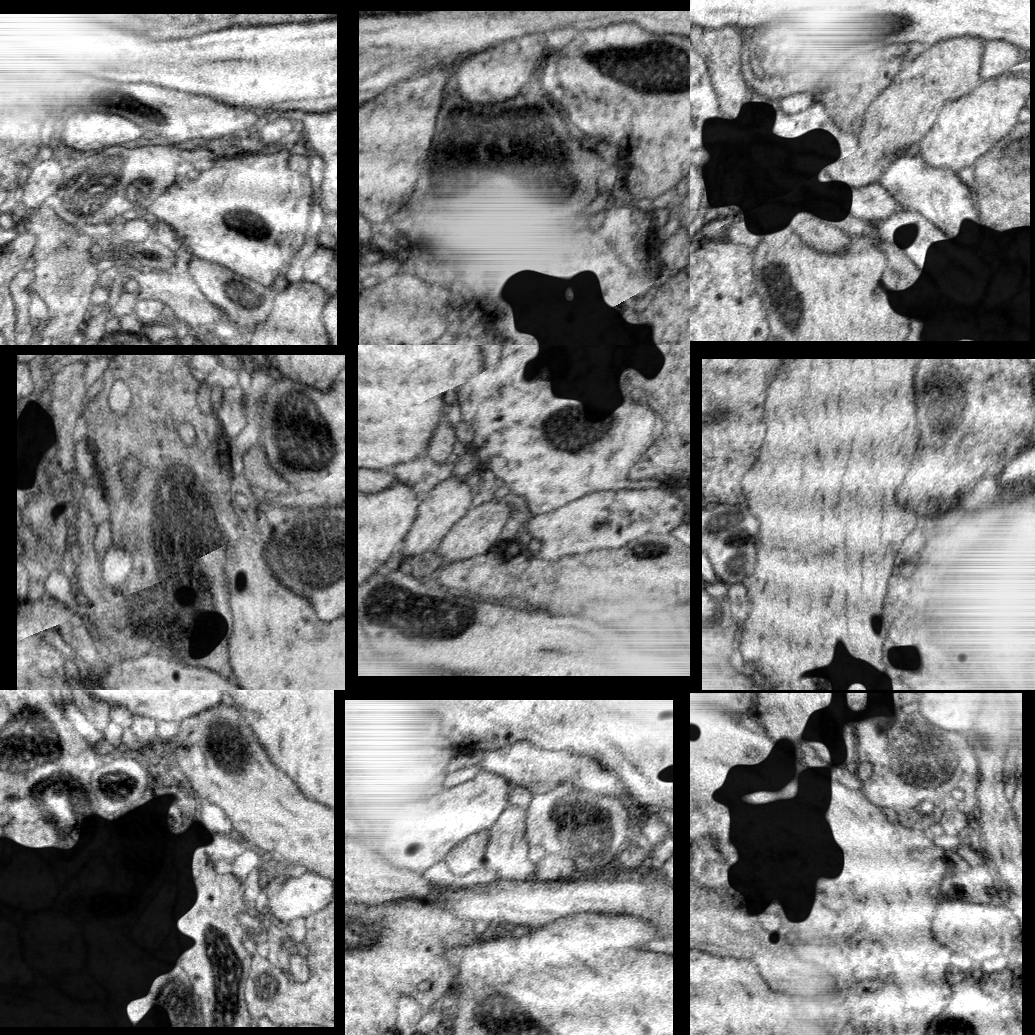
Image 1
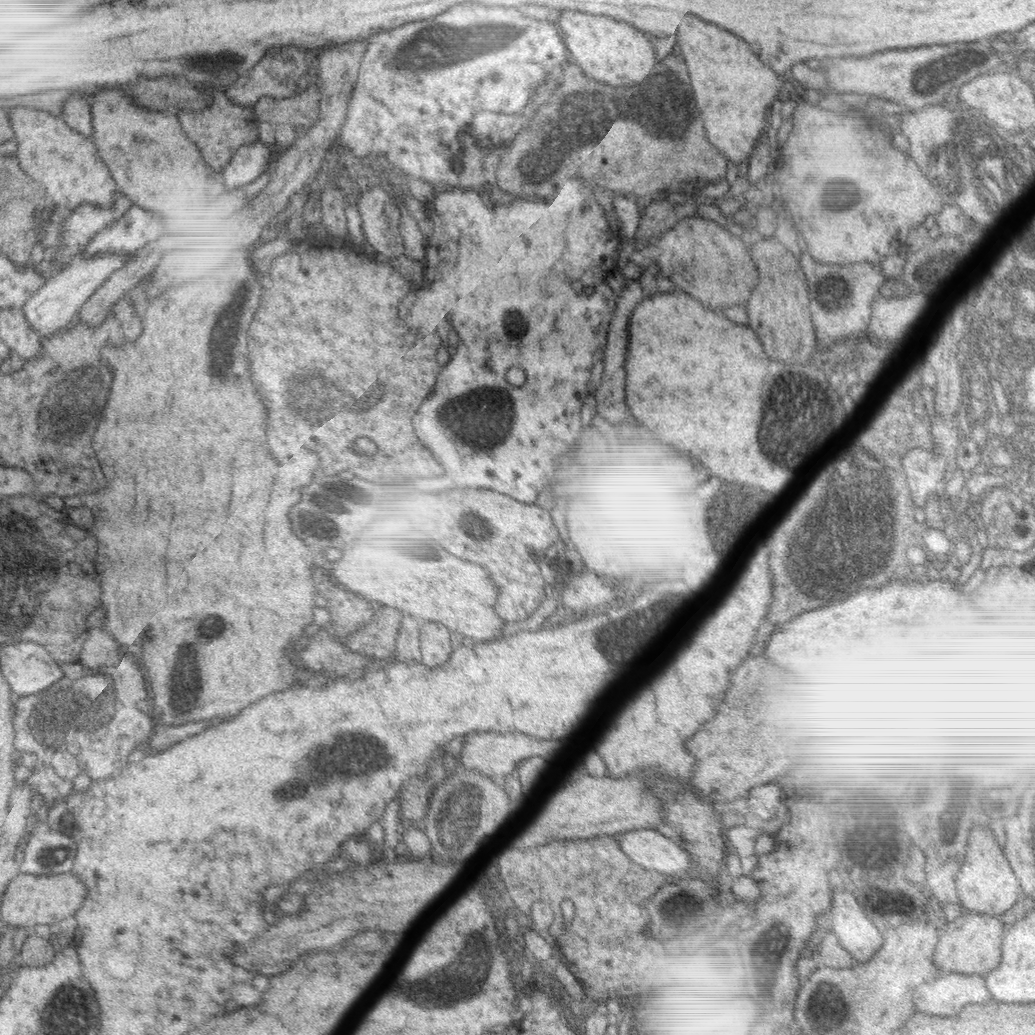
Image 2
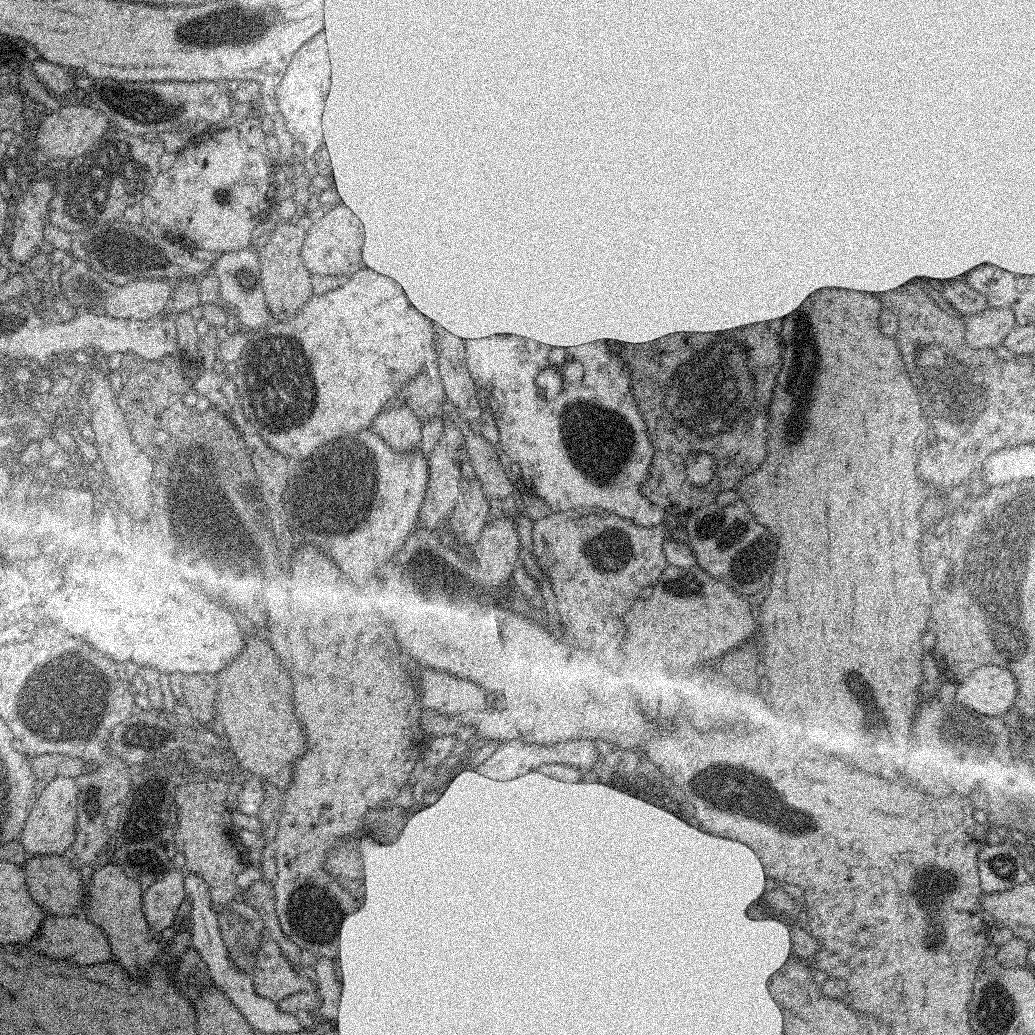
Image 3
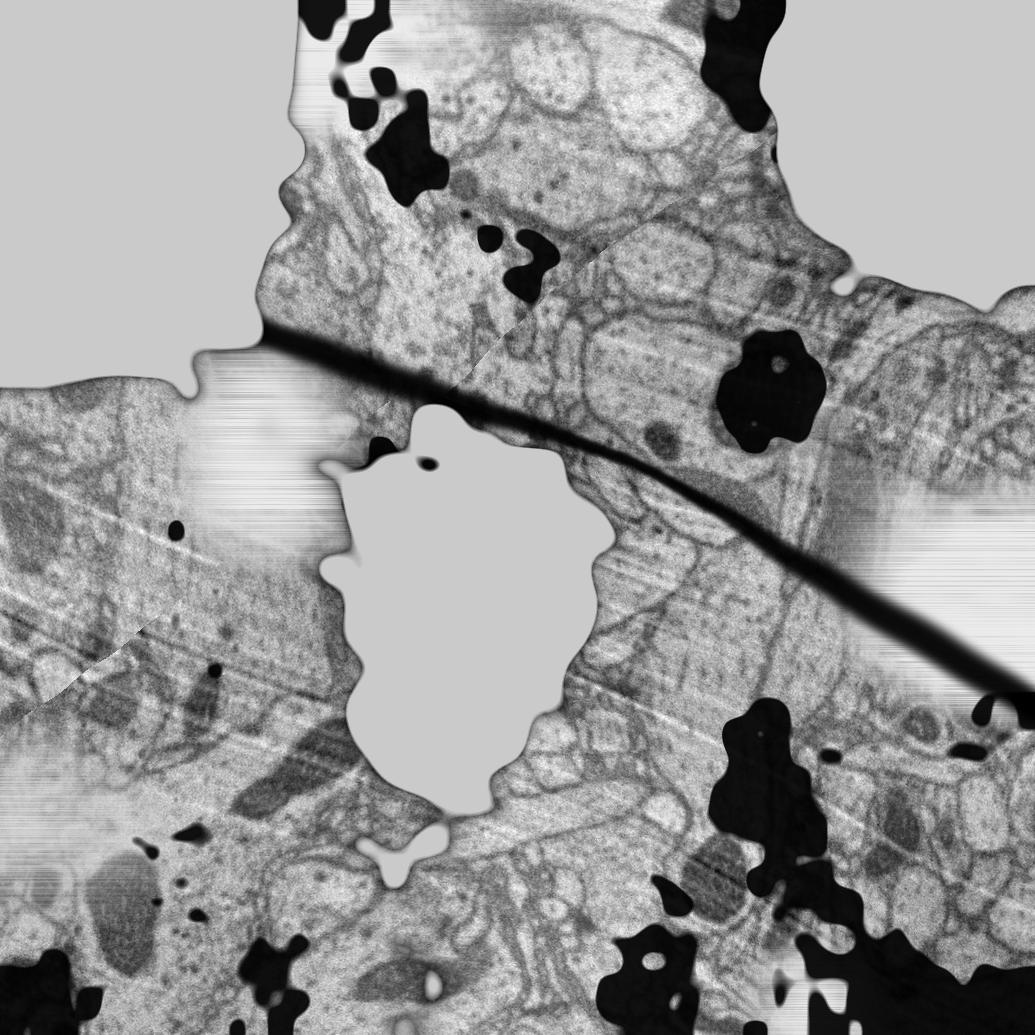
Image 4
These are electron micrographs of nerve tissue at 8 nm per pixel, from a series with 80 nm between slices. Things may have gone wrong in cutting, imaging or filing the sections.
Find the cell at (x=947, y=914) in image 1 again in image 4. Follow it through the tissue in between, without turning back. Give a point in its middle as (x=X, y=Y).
(x=25, y=948)

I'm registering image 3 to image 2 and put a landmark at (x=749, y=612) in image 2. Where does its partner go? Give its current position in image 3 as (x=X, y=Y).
(x=270, y=612)

